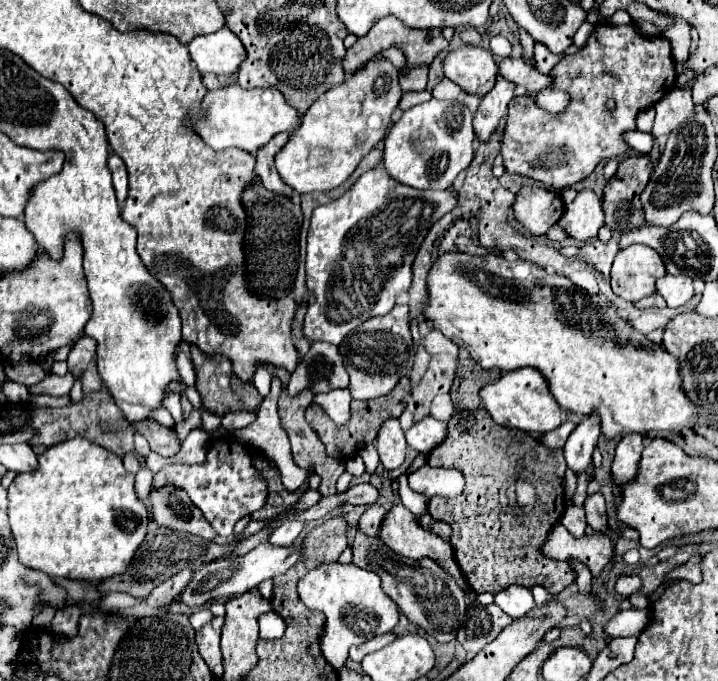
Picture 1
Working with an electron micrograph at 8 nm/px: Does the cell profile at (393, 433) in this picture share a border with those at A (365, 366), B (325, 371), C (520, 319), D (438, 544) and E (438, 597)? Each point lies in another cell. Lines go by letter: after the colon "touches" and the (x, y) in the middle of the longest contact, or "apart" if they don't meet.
A: apart
B: apart
C: apart
D: apart
E: apart

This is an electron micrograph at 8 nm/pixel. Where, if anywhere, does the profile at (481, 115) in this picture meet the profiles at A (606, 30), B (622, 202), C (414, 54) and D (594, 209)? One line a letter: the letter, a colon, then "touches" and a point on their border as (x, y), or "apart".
A: touches (508, 106)
B: apart
C: apart
D: apart

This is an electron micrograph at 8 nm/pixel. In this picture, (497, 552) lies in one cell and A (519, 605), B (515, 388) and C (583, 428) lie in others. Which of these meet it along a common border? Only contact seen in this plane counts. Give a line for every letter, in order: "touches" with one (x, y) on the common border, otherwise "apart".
A: touches (511, 586)
B: touches (504, 425)
C: touches (564, 458)

